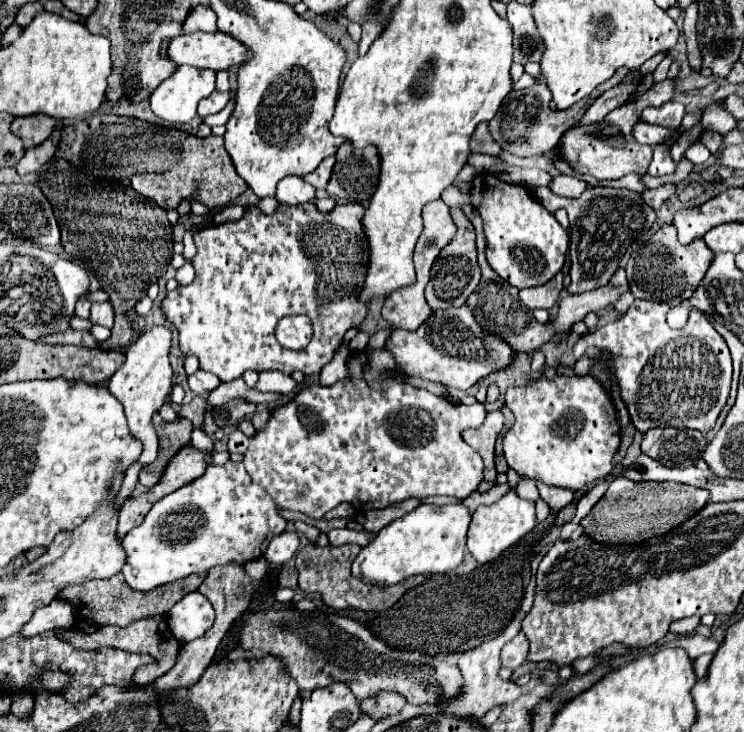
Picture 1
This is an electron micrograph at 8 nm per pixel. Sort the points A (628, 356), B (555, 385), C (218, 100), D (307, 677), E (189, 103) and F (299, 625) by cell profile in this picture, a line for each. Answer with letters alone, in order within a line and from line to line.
A
B
C
D F
E

